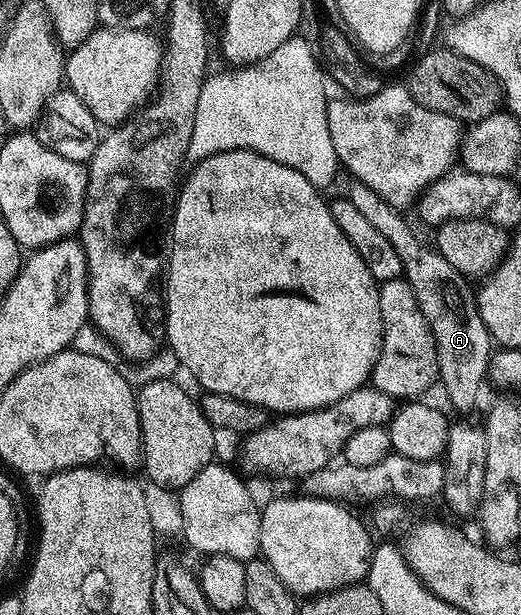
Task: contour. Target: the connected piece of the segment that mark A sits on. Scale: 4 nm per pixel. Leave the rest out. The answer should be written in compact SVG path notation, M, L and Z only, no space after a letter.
M352 179L351 185L345 192L345 199L353 202L353 206L361 213L362 216L370 222L376 230L381 230L381 234L385 234L385 239L393 245L393 250L397 250L397 258L401 258L403 263L402 279L413 290L413 298L417 302L417 306L421 310L421 314L425 318L425 322L429 326L429 330L433 334L433 342L437 350L437 366L439 374L438 383L443 383L443 388L447 391L447 396L451 399L451 404L455 408L460 408L460 413L467 414L467 411L474 406L479 400L479 391L483 388L483 380L488 379L489 369L491 366L491 354L493 351L493 341L487 327L481 322L479 309L475 307L475 301L469 295L466 296L468 281L457 270L453 270L453 266L449 266L449 262L445 262L445 258L441 258L441 254L430 243L427 244L403 221L404 213L400 209L395 208L389 202L385 202L385 198L381 198L381 194L377 194L377 190L369 190L369 186L365 186L360 180Z

